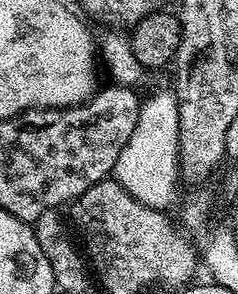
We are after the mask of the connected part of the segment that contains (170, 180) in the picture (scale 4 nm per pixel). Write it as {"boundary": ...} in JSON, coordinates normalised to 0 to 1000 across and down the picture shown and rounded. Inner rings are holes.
{"boundary":[[[731,316],[651,320],[588,357],[576,435],[559,435],[542,490],[525,490],[525,503],[508,503],[508,531],[492,531],[475,602],[508,626],[508,639],[525,639],[525,653],[592,680],[592,694],[647,714],[685,714],[718,660],[718,629],[744,619],[748,531],[752,361]]]}

